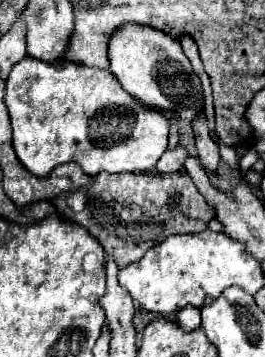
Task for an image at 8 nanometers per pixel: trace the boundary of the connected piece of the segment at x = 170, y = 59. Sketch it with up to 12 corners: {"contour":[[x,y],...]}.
{"contour":[[122,23],[108,37],[120,85],[192,121],[200,79],[180,41]]}

